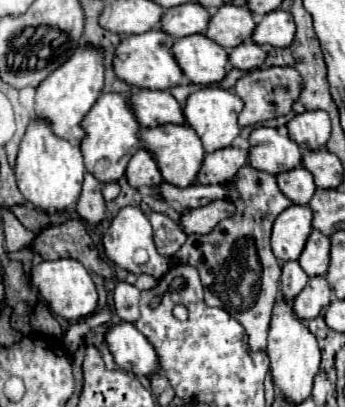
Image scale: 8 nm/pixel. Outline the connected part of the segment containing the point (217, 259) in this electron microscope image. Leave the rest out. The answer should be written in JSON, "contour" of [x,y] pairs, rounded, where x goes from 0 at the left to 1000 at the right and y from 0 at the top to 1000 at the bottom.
{"contour":[[[728,408],[693,413],[664,447],[664,491],[681,501],[681,526],[641,541],[606,575],[548,575],[513,644],[565,654],[594,703],[594,747],[658,762],[716,811],[722,855],[768,860],[814,678],[814,649],[780,604],[786,555],[843,491],[803,462],[797,432]]]}

